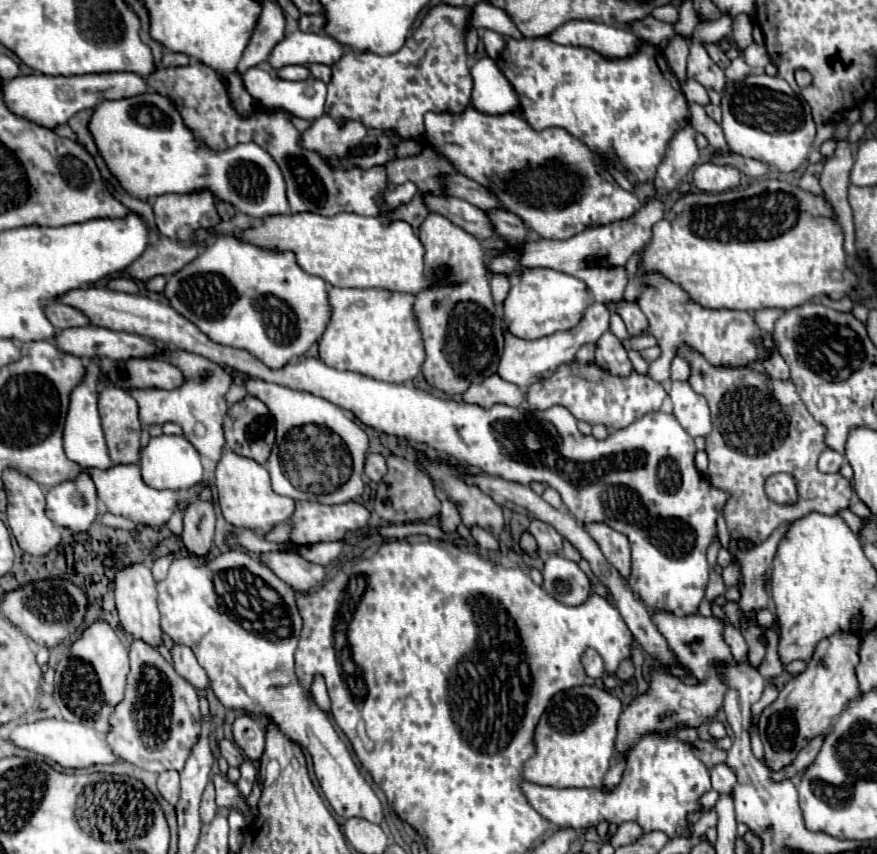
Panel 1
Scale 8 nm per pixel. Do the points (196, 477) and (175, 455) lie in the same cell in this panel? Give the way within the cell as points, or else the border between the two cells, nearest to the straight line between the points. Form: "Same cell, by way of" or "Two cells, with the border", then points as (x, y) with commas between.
Same cell, by way of (185, 466)

